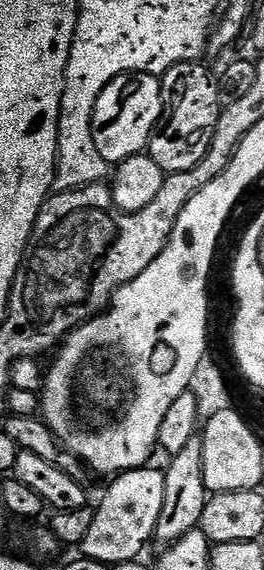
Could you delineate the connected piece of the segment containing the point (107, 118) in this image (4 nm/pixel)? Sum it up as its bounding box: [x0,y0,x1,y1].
[90,72,162,166]

